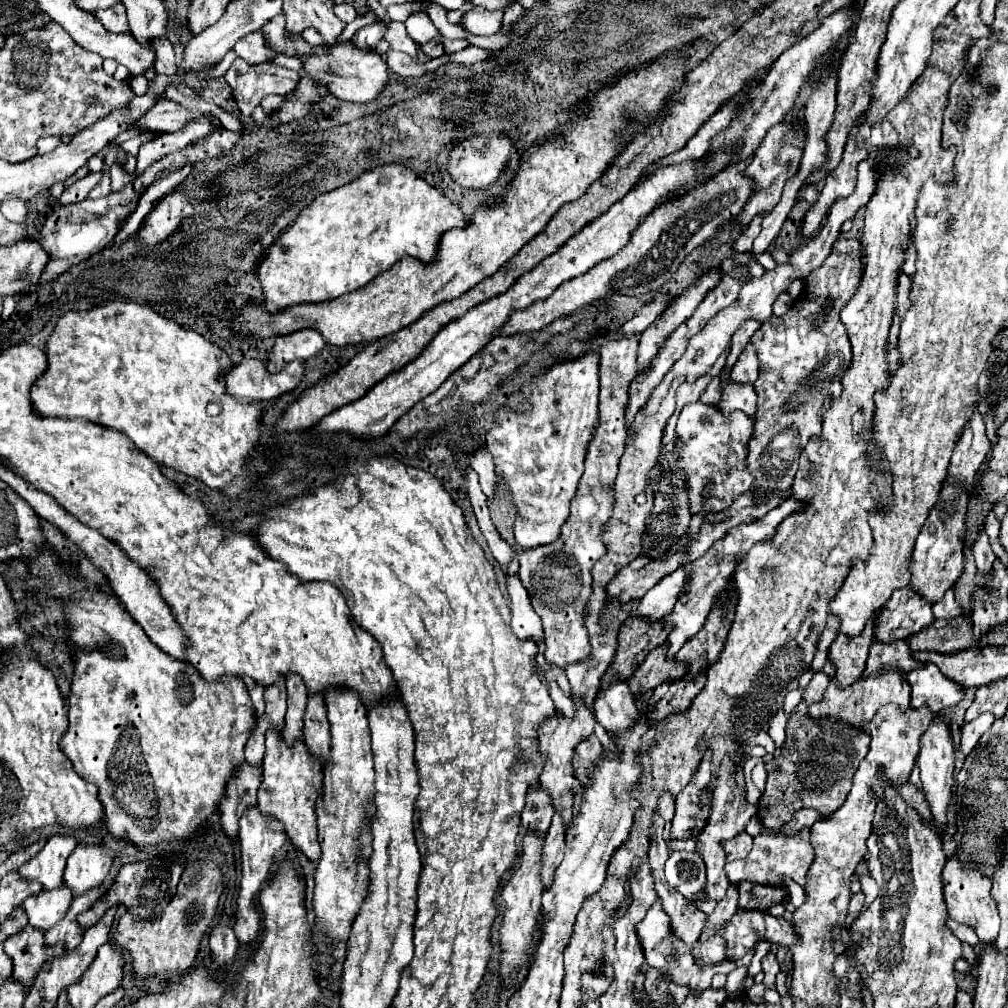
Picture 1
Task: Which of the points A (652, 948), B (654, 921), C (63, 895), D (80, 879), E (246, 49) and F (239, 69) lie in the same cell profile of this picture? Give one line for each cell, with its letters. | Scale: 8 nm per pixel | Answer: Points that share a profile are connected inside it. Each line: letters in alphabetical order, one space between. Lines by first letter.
A B
C
D
E
F

